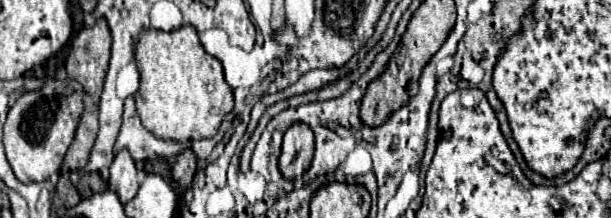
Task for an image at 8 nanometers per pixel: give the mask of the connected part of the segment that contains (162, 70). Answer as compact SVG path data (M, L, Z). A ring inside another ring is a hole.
M191 25L169 33L147 29L135 49L135 61L141 73L135 105L147 131L177 143L211 139L219 131L223 117L233 109L233 91L225 83L221 63L203 49Z

